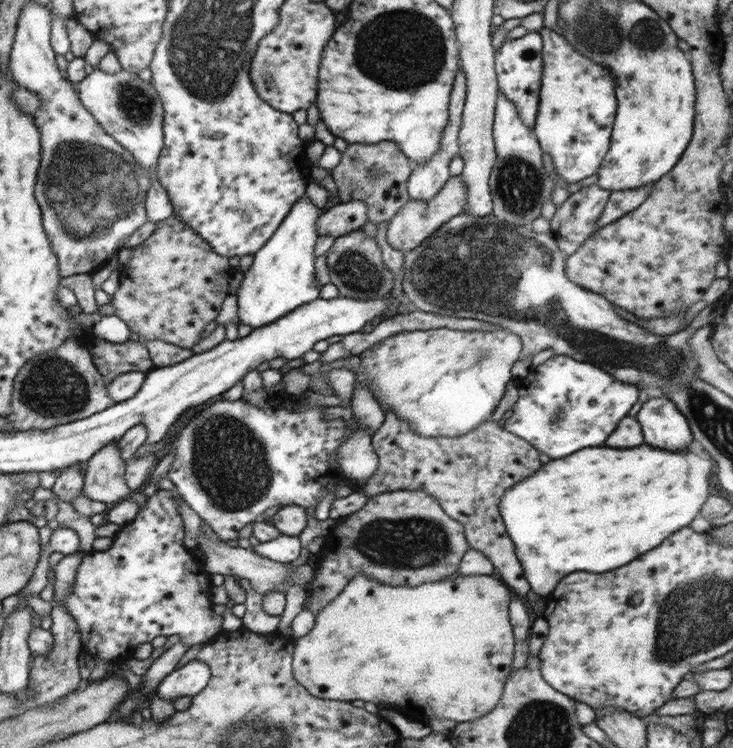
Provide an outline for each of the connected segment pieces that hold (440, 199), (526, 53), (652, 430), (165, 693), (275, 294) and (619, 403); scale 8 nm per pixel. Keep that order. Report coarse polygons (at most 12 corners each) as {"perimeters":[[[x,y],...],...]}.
{"perimeters":[[[450,177],[429,202],[389,220],[387,242],[410,251],[463,214],[466,186]],[[530,31],[496,50],[499,92],[533,129],[543,40]],[[668,397],[650,398],[636,420],[646,444],[684,452],[695,439]],[[194,659],[167,674],[155,694],[196,697],[209,684],[208,664]],[[302,196],[254,254],[239,324],[276,322],[319,297],[316,221]],[[554,355],[504,429],[552,458],[602,446],[638,388]]]}

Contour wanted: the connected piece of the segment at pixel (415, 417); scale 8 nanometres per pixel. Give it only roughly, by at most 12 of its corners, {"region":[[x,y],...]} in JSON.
{"region":[[399,331],[355,386],[424,437],[459,437],[500,404],[521,338]]}

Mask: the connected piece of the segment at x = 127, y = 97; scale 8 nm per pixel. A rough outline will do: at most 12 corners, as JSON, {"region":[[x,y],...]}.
{"region":[[95,68],[79,98],[150,169],[150,221],[173,214],[156,167],[164,108],[151,82]]}

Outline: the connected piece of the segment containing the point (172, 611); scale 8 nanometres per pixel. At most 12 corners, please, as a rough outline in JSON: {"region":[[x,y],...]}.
{"region":[[158,489],[66,596],[83,651],[222,631]]}

